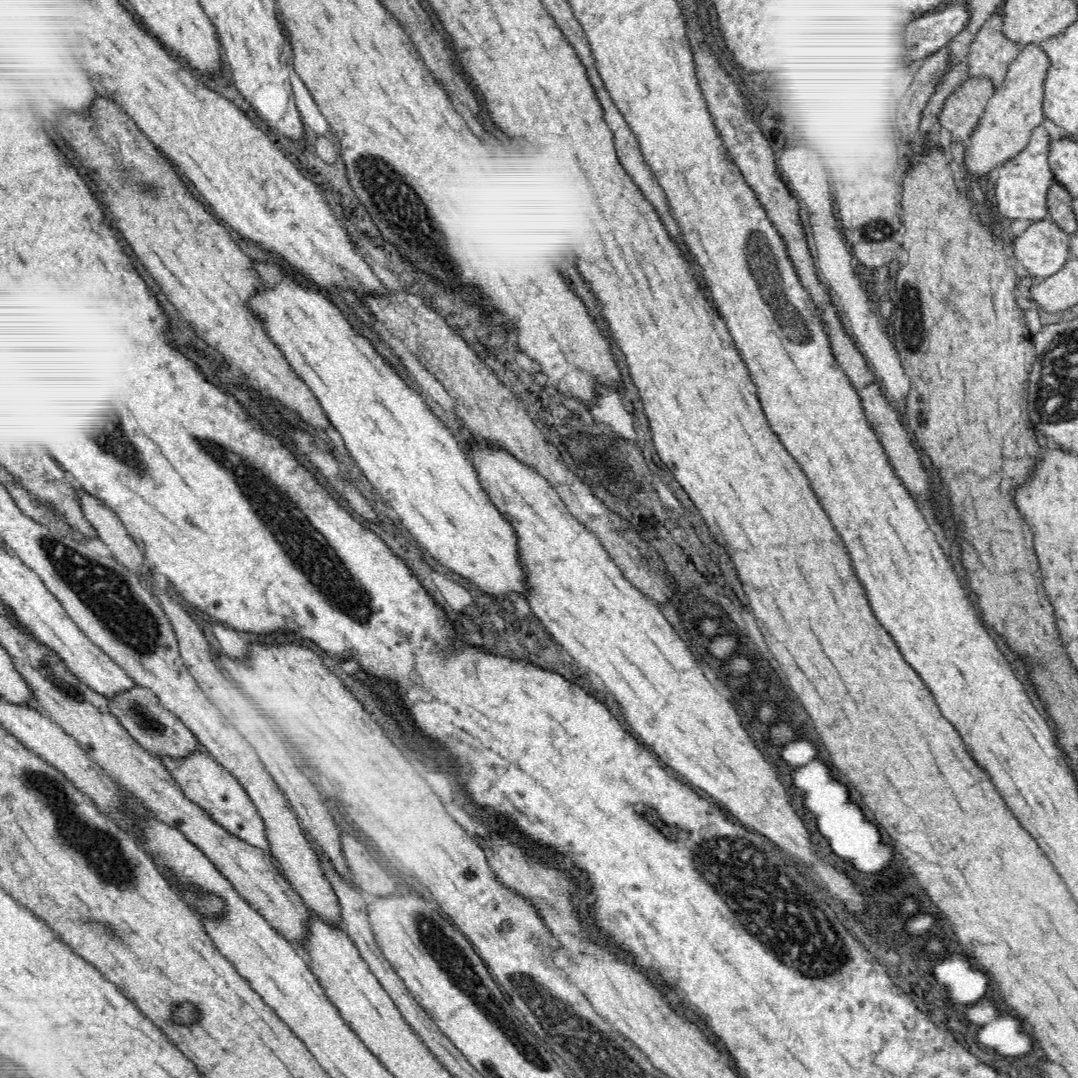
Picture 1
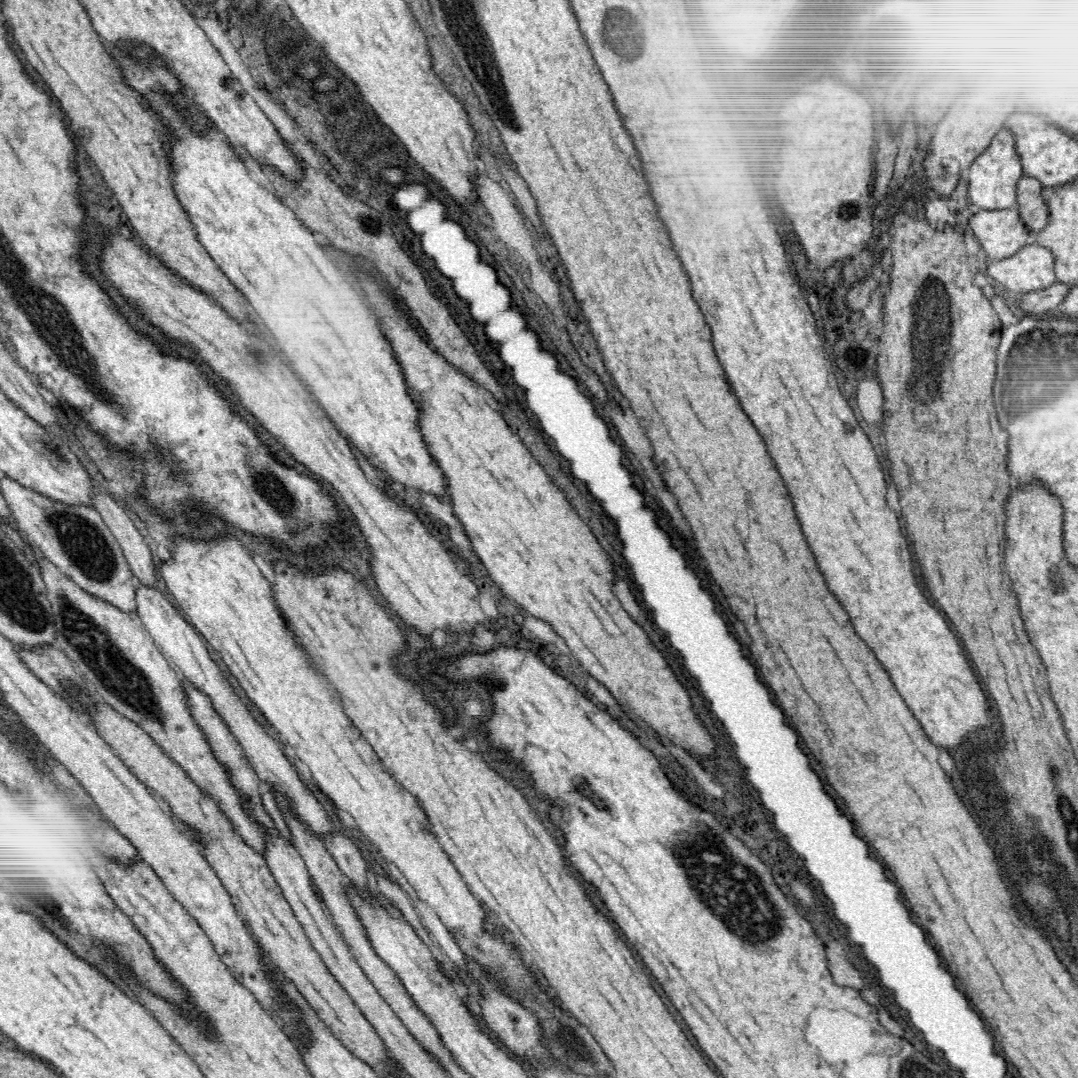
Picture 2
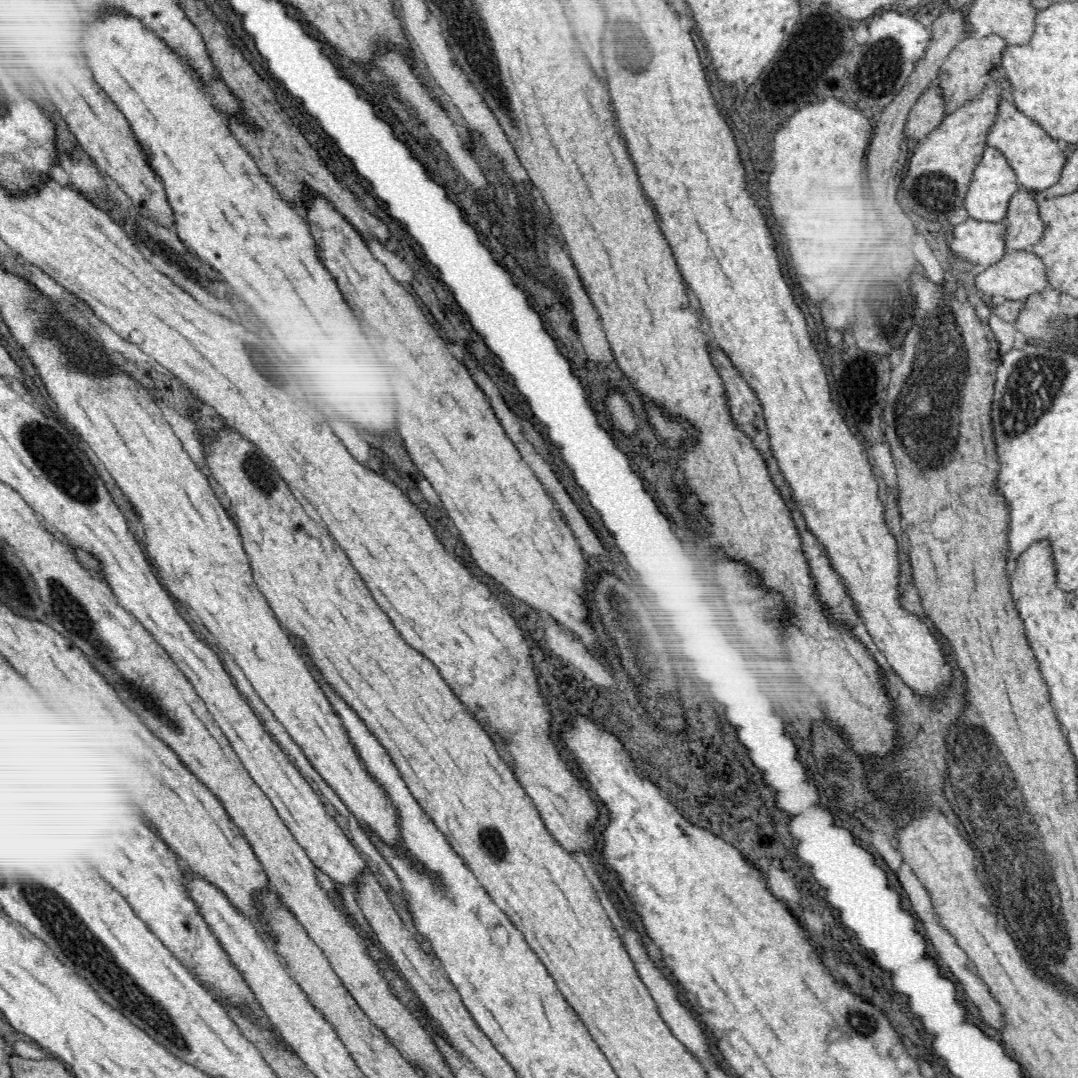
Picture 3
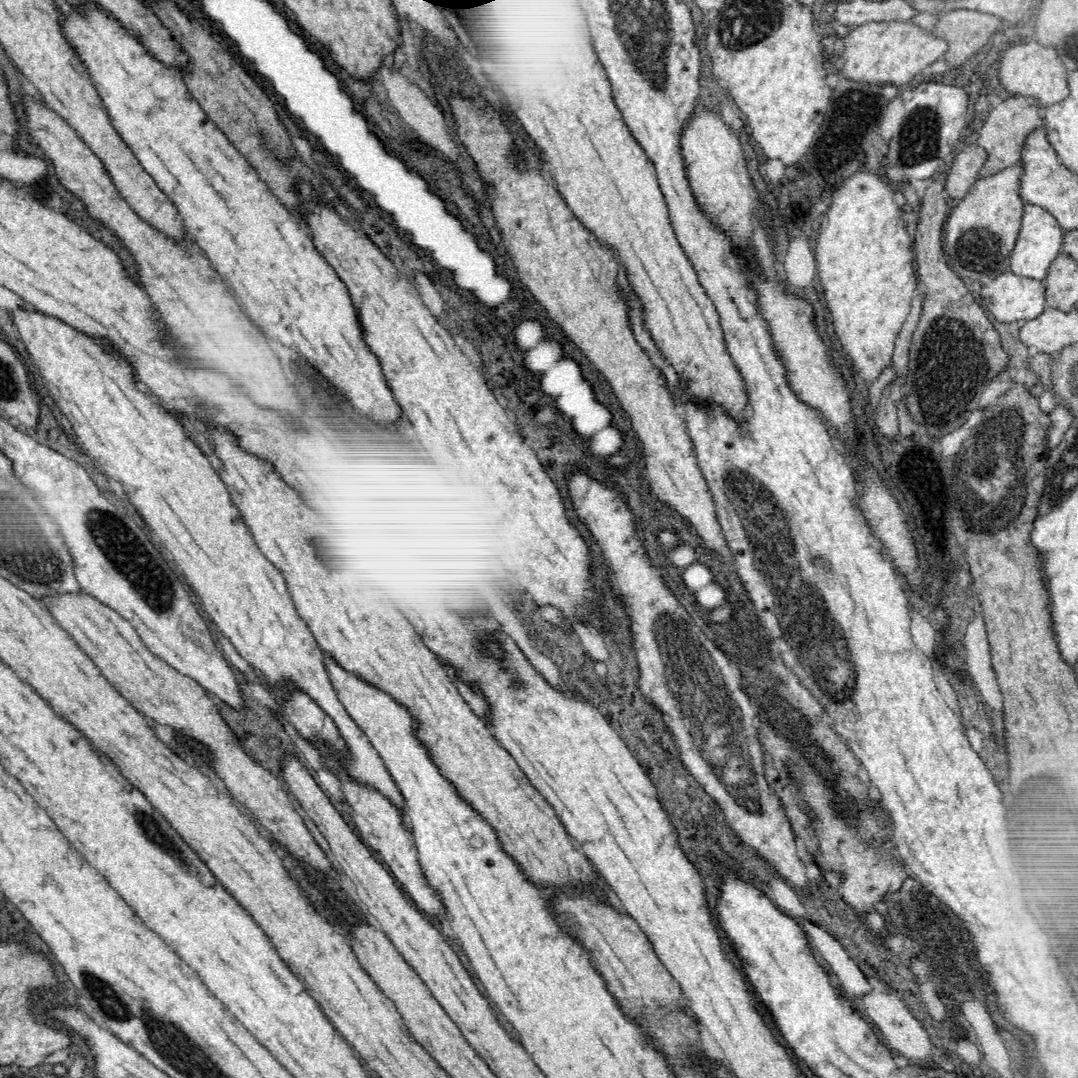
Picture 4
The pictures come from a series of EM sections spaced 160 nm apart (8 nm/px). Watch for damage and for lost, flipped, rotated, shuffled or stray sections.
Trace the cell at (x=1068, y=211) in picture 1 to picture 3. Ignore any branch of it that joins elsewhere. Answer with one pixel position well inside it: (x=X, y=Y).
(x=1025, y=228)

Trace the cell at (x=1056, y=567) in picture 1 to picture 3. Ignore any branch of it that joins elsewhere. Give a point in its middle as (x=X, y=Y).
(x=1067, y=632)

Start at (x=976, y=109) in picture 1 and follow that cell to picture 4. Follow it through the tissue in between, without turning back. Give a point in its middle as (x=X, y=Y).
(x=964, y=170)

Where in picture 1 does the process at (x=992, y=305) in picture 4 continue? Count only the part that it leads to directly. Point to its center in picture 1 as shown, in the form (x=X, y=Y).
(x=1043, y=249)

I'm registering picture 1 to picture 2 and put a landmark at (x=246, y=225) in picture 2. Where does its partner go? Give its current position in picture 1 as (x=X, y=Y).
(x=273, y=290)

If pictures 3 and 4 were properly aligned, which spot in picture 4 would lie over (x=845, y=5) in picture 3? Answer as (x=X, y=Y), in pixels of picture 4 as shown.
(x=888, y=55)

